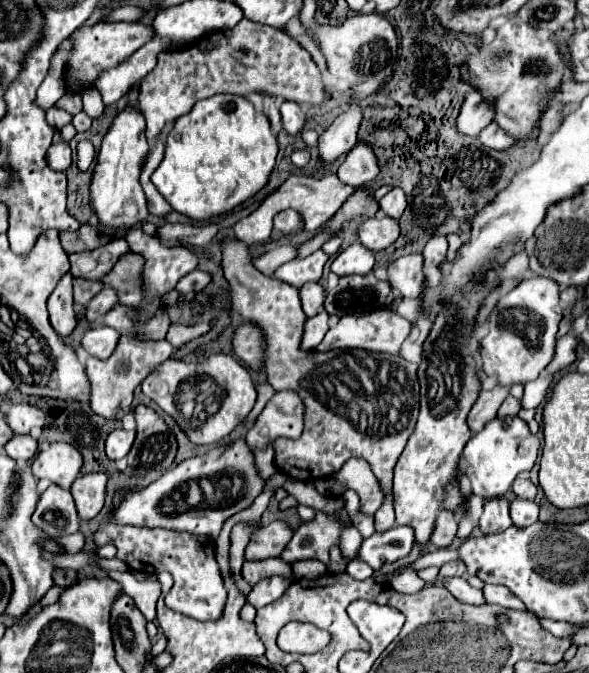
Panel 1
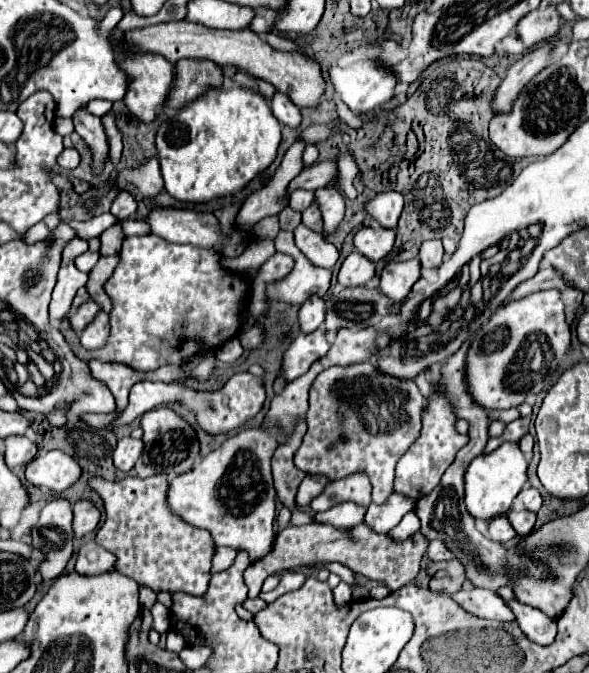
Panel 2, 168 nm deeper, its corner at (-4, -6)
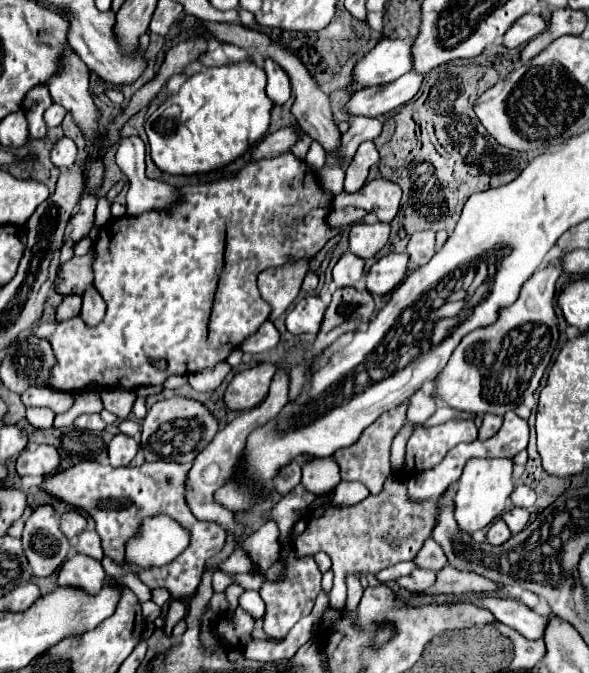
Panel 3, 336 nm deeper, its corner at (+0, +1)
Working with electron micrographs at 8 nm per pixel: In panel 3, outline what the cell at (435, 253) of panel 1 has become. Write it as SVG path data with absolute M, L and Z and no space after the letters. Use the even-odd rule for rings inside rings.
M425 230L425 232L415 232L409 240L407 246L407 254L411 256L411 260L419 266L423 266L425 262L431 260L431 256L435 254L435 232L433 230Z

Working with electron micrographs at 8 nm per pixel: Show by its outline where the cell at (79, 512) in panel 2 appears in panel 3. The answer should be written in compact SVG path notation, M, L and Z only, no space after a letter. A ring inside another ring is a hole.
M69 510L61 516L61 530L63 534L71 540L73 536L77 536L79 532L83 532L87 526L87 520L85 516L79 512L79 510Z

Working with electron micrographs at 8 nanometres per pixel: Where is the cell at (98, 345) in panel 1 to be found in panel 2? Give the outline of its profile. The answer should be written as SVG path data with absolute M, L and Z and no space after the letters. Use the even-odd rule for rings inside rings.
M99 311L95 319L81 331L81 345L85 349L99 349L105 345L109 337L109 315L105 311Z

